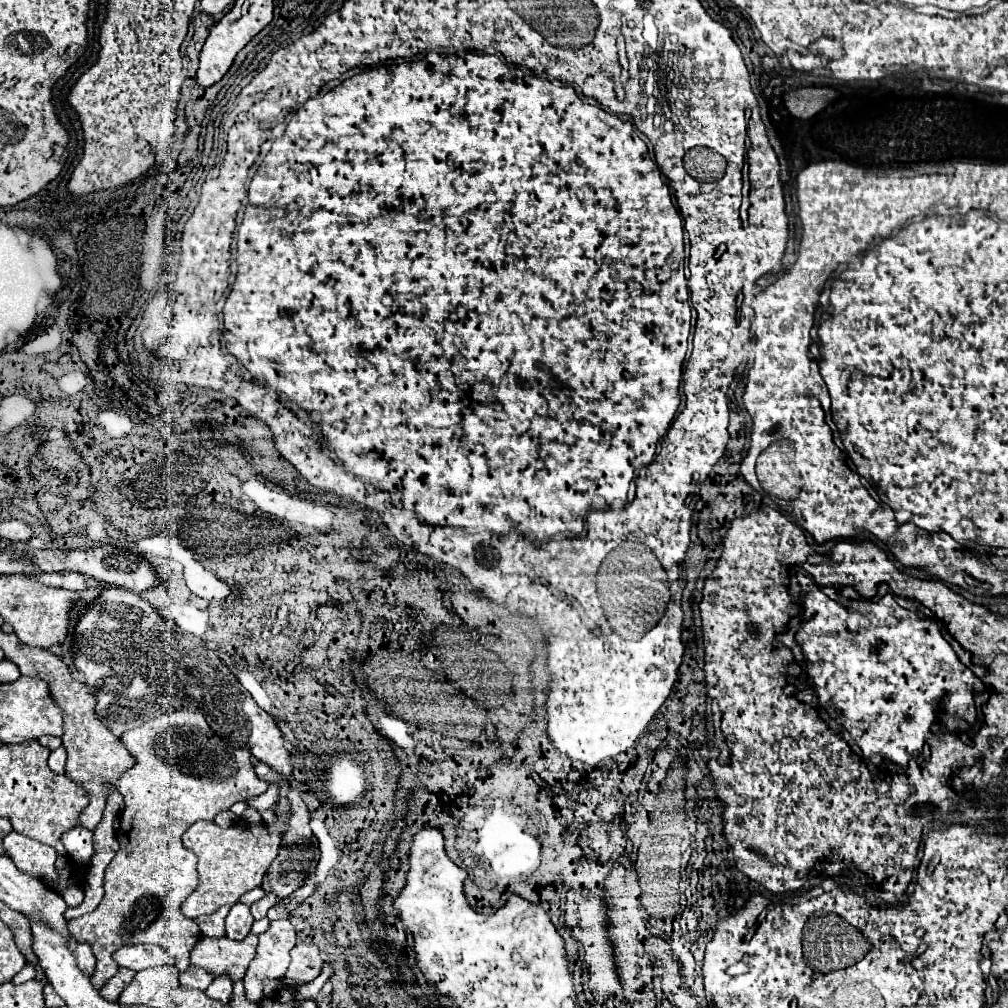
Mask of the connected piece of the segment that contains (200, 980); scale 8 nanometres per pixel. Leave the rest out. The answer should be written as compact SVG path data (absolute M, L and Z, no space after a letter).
M188 967L188 971L184 975L180 975L180 987L204 991L212 983L212 979L214 979L214 975L210 975L208 971L204 971L200 967Z

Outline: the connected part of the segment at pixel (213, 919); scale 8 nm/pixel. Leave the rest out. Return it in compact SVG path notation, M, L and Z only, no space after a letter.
M220 907L220 909L214 911L212 915L206 915L206 917L196 919L198 925L200 925L202 935L208 935L208 937L222 937L222 935L224 935L224 917L226 917L228 909L230 909L230 907Z

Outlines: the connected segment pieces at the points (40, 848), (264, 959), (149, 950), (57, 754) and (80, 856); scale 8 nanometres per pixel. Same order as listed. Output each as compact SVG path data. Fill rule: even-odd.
M12 831L10 835L6 835L2 839L4 849L8 851L10 859L14 861L14 865L18 869L22 869L24 873L30 873L34 877L50 877L52 881L58 877L54 871L54 863L56 863L56 851L50 845L38 843L26 835L20 835L16 831Z
M280 919L280 921L270 921L268 931L258 935L258 947L256 947L256 955L250 961L250 967L244 975L244 995L248 1001L260 1001L262 997L270 997L276 989L278 989L278 979L286 973L288 965L290 965L290 949L296 945L296 933L294 927L288 919ZM272 977L272 979L266 979ZM262 983L262 985L260 985ZM264 991L264 995L262 995Z
M122 945L114 951L114 961L120 967L142 971L154 965L174 965L174 959L158 945Z
M58 747L56 751L52 751L50 759L48 759L48 765L54 773L64 773L66 771L66 749Z
M74 827L70 831L64 831L60 841L66 847L66 853L78 865L88 865L90 863L90 855L94 853L94 847L92 847L92 831L84 829L84 827Z

